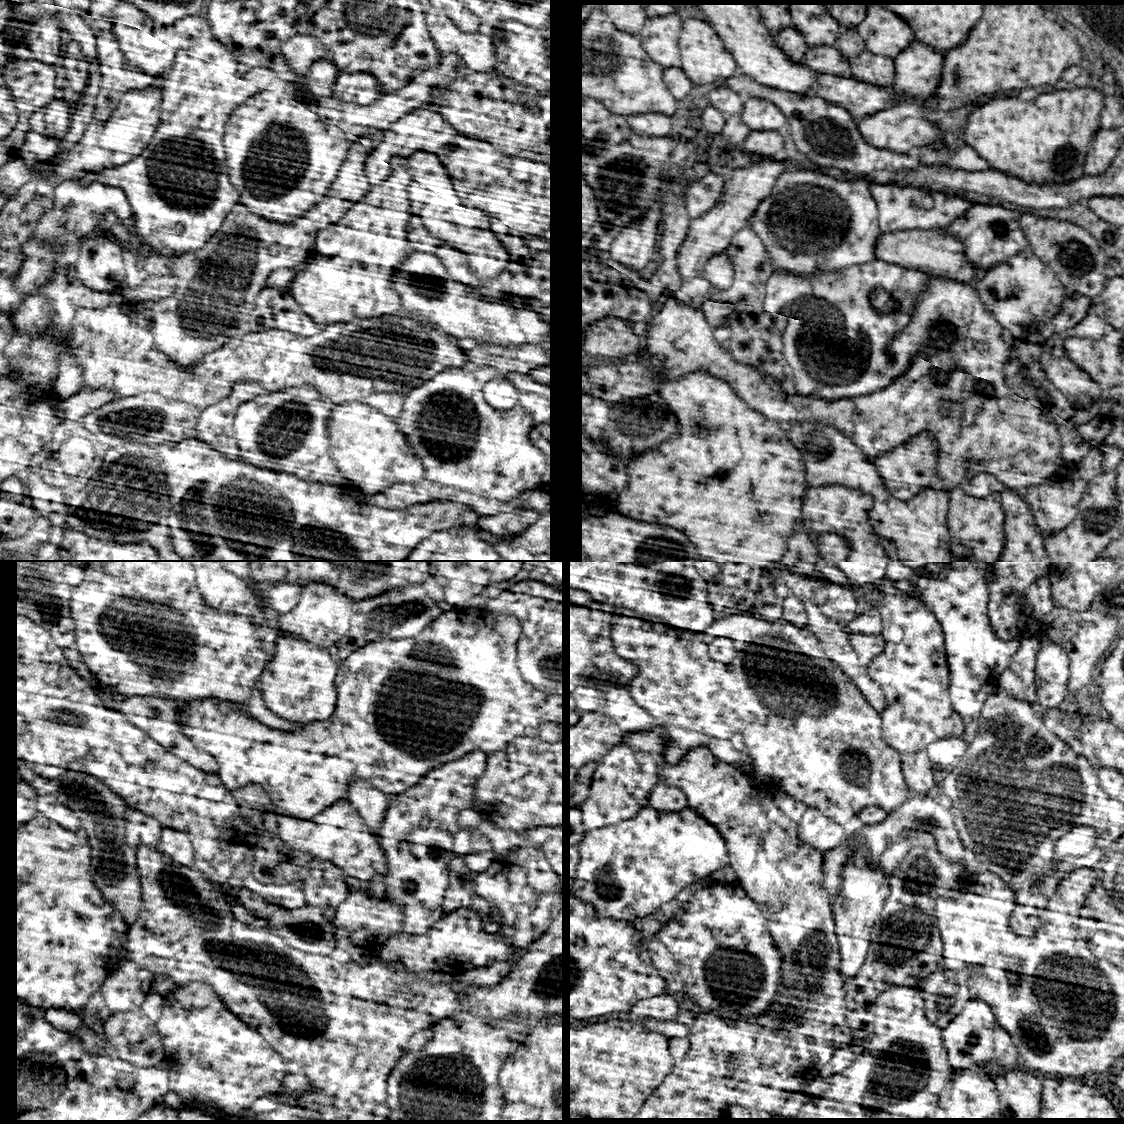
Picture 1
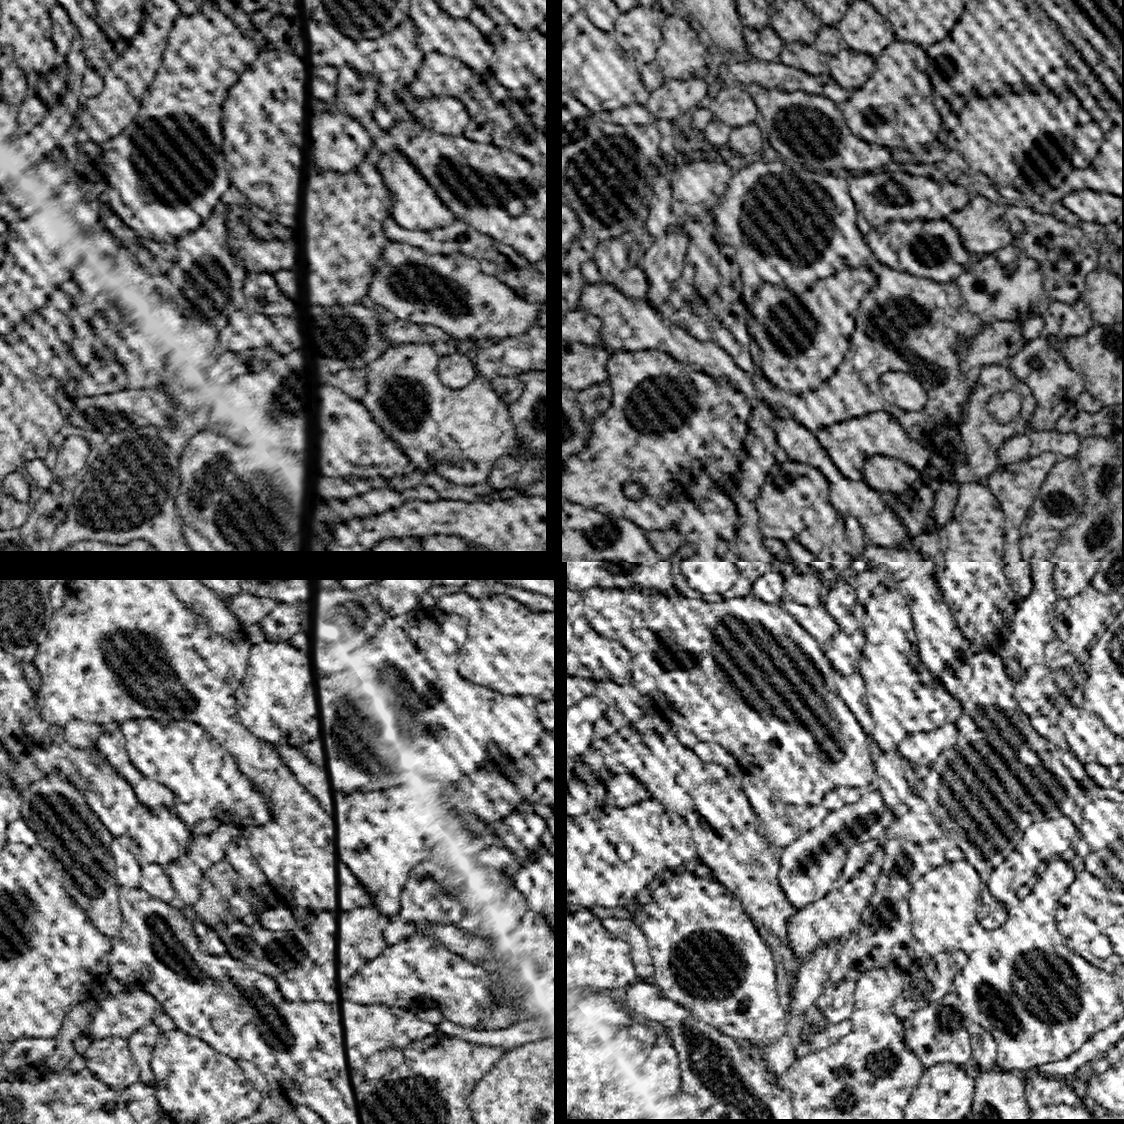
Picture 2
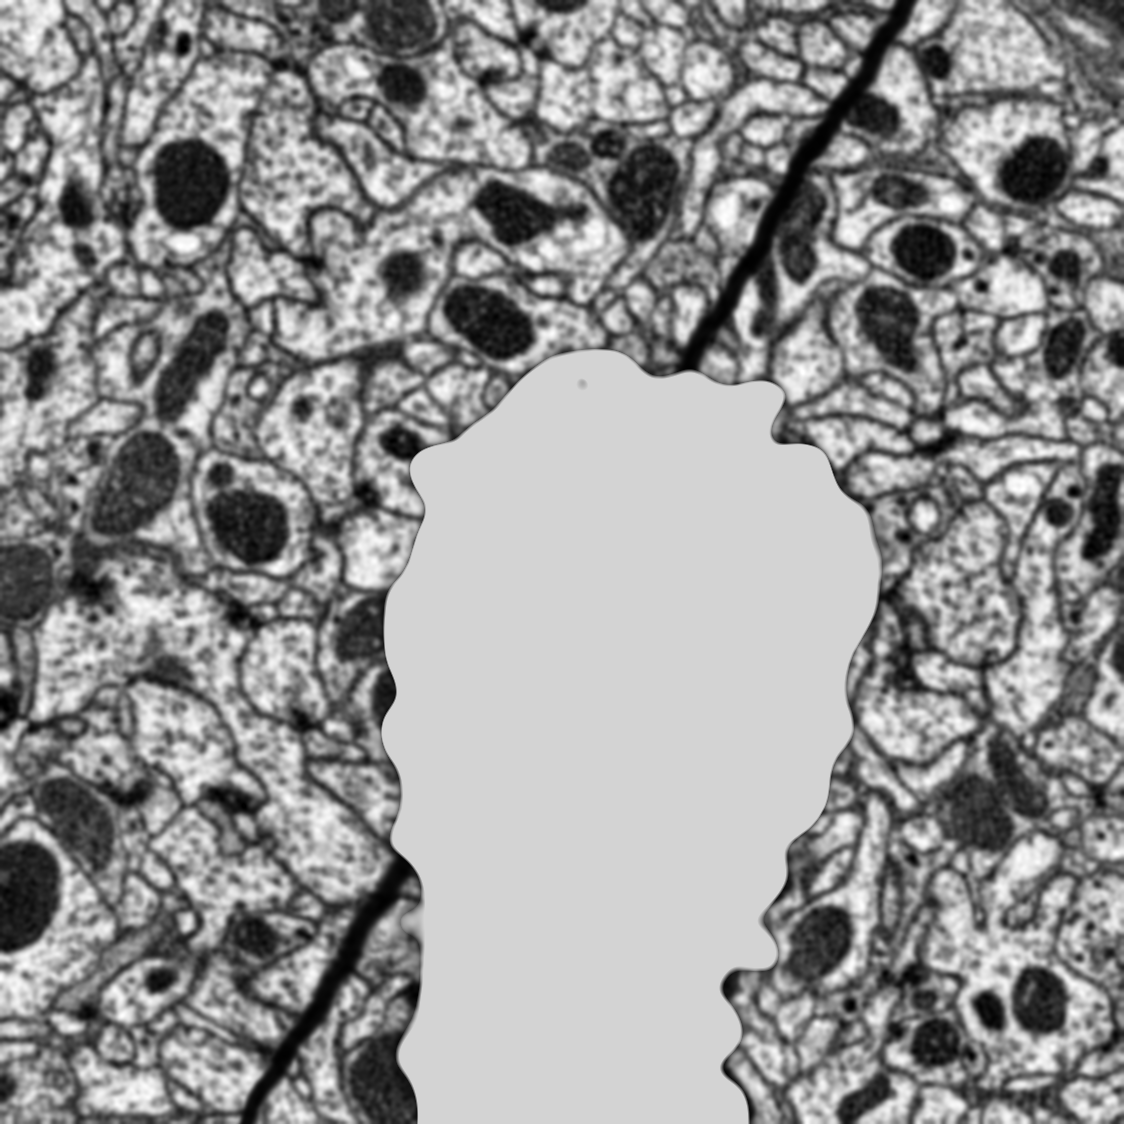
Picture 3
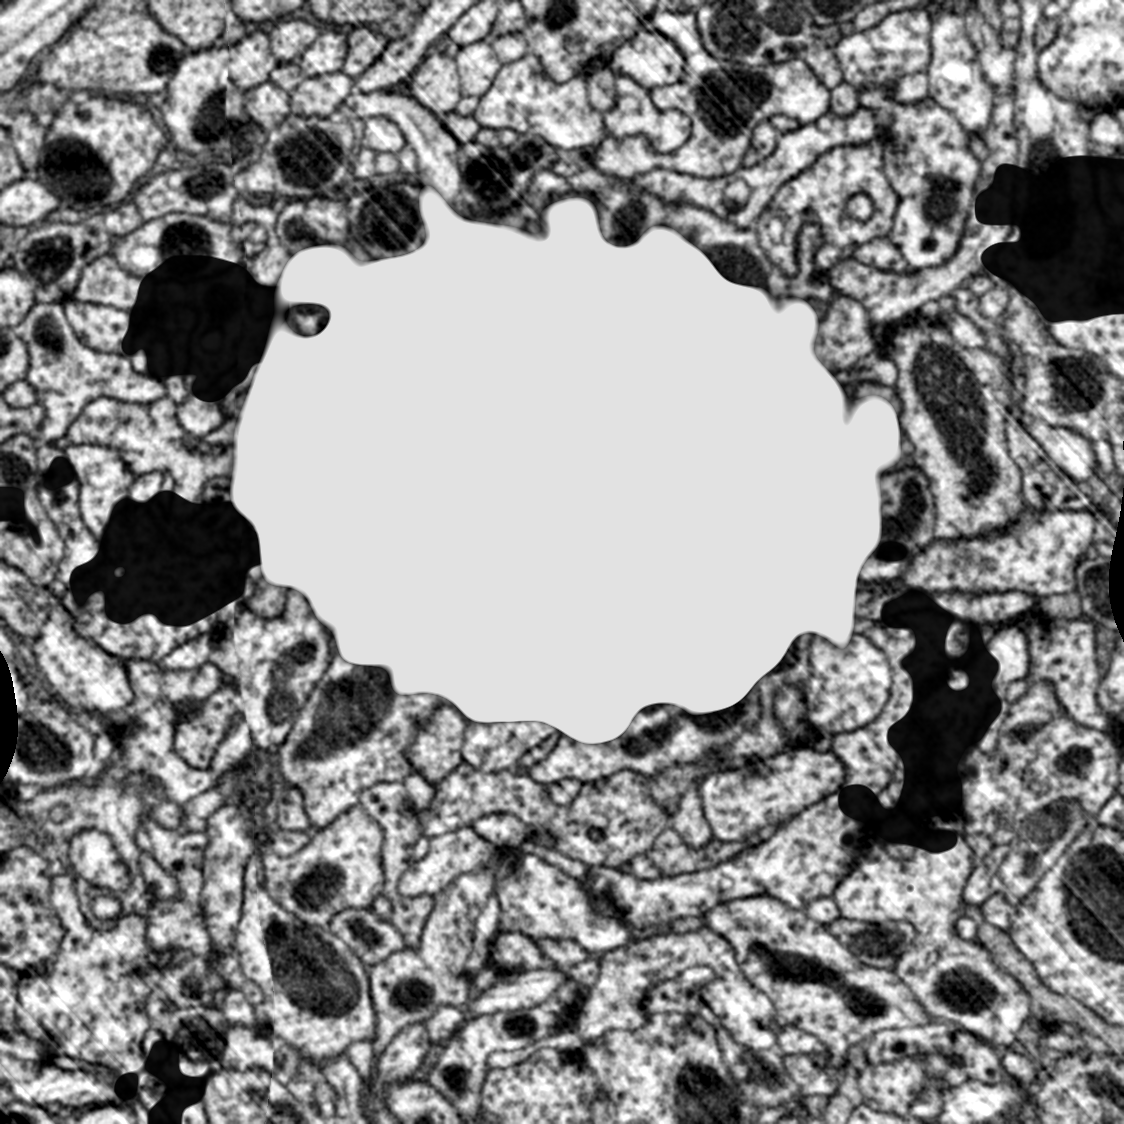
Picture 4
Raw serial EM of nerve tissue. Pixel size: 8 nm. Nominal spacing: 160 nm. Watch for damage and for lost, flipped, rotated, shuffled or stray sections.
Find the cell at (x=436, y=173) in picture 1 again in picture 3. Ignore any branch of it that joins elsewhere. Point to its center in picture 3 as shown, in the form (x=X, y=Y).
(x=472, y=260)

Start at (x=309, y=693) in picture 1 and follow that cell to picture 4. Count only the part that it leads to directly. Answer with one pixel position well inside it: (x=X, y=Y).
(x=850, y=682)

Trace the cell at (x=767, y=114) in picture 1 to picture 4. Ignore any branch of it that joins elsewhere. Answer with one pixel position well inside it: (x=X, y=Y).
(x=380, y=135)

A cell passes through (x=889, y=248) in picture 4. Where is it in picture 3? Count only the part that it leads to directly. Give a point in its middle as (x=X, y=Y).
(x=145, y=493)

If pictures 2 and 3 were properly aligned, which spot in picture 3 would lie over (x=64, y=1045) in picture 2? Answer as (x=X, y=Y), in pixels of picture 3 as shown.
(x=63, y=1023)

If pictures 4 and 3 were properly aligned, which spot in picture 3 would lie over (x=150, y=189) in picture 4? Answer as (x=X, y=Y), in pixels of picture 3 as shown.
(x=957, y=195)

